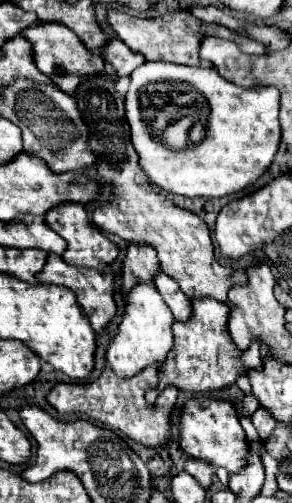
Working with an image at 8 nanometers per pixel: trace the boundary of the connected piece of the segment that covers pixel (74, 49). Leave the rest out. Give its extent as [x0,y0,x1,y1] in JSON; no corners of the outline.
[22,24,104,94]

